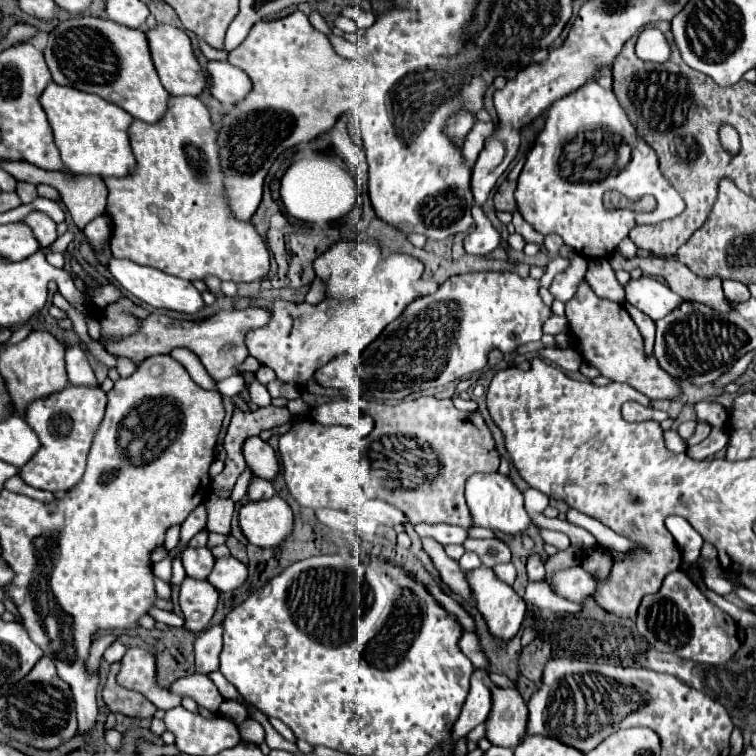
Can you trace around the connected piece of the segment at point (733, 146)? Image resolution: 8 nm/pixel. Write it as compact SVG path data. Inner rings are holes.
M722 125L720 131L720 143L724 147L724 151L728 151L730 155L736 155L738 149L740 149L740 137L738 137L738 131L732 127L732 125Z

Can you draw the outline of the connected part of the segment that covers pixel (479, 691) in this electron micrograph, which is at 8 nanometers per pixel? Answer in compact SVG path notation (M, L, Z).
M476 669L470 679L470 693L466 697L466 703L460 711L460 717L456 719L452 731L450 731L450 743L456 743L460 737L464 737L470 729L484 723L486 715L490 711L490 681L488 673L484 669Z

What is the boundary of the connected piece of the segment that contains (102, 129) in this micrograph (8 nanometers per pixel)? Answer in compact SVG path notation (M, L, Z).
M48 83L40 97L40 105L52 125L62 161L72 173L98 177L126 177L136 167L136 159L132 155L128 139L132 115L122 111L118 105L98 95L64 87L58 83Z

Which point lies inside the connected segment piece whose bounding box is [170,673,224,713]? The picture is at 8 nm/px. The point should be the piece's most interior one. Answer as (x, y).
(200, 687)

